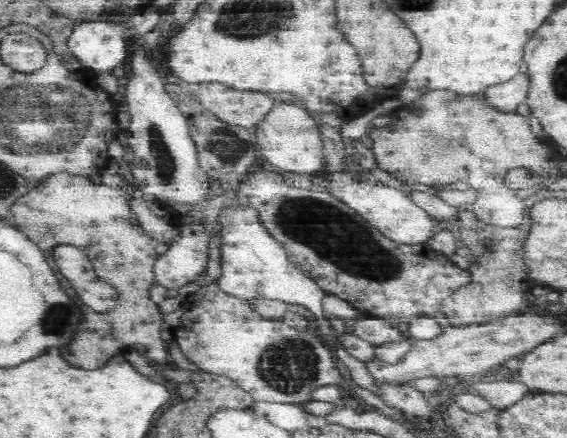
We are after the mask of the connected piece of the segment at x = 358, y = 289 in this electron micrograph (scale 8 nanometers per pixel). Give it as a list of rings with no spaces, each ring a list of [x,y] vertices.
[[[263,169],[255,175],[248,175],[243,185],[235,195],[236,199],[242,204],[253,204],[254,208],[258,208],[266,228],[284,246],[290,264],[316,279],[325,292],[336,293],[352,303],[356,309],[363,311],[366,318],[383,317],[390,325],[398,326],[400,323],[409,324],[420,315],[434,316],[446,298],[470,281],[467,271],[456,267],[446,255],[438,253],[428,243],[406,244],[386,238],[380,230],[328,192],[295,188],[278,172]]]

